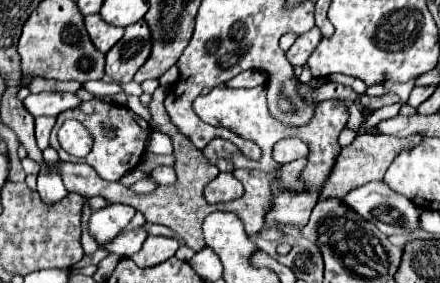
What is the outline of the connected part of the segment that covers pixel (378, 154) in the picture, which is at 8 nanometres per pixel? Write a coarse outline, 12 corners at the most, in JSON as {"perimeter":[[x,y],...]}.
{"perimeter":[[357,135],[341,147],[319,201],[379,181],[423,137]]}

